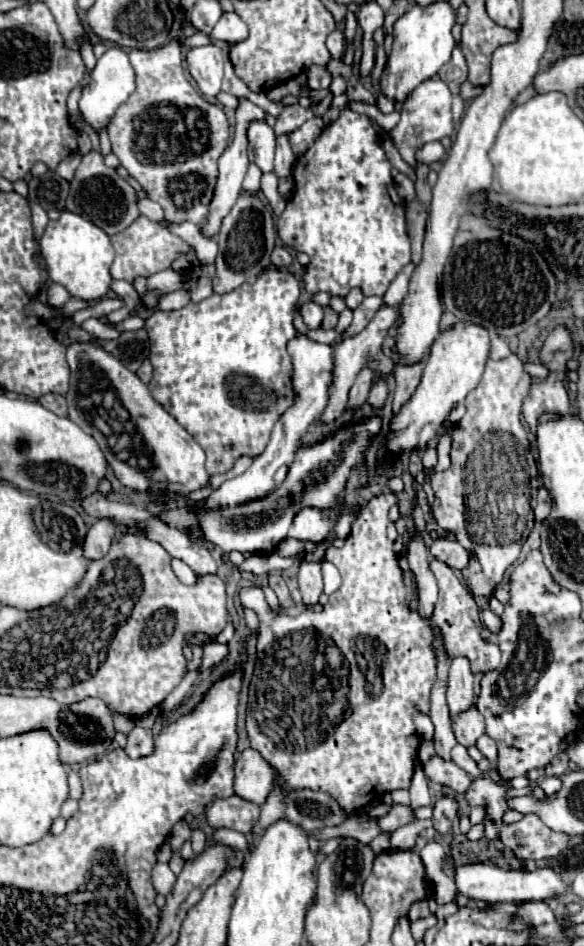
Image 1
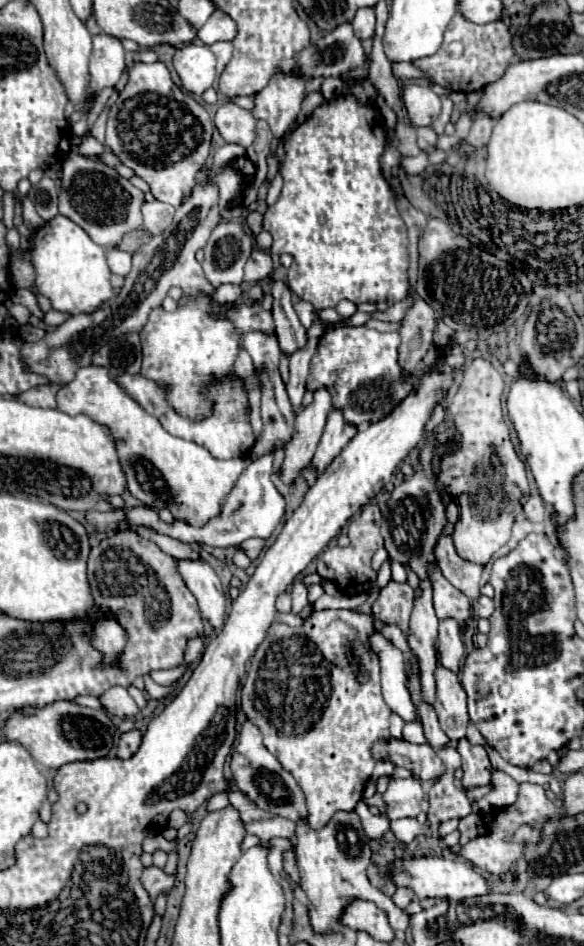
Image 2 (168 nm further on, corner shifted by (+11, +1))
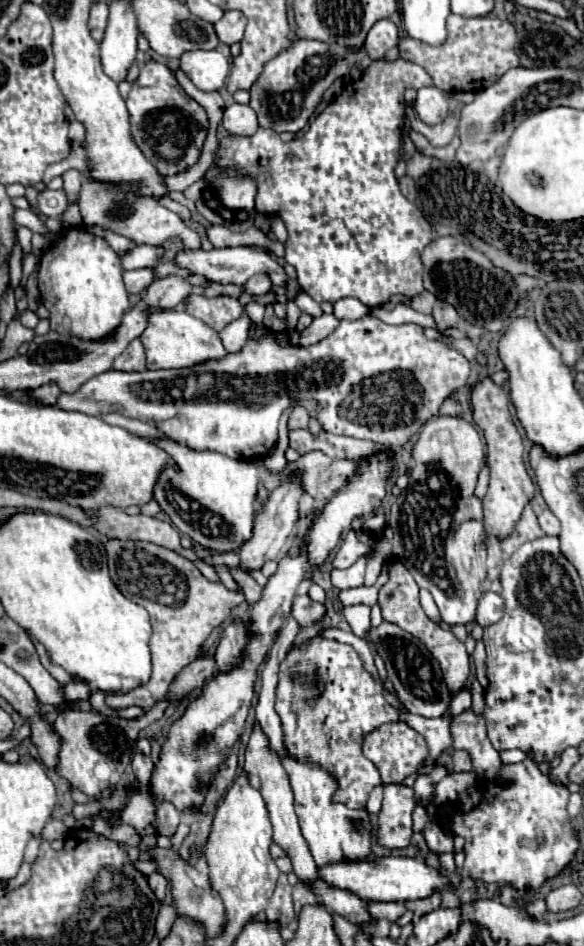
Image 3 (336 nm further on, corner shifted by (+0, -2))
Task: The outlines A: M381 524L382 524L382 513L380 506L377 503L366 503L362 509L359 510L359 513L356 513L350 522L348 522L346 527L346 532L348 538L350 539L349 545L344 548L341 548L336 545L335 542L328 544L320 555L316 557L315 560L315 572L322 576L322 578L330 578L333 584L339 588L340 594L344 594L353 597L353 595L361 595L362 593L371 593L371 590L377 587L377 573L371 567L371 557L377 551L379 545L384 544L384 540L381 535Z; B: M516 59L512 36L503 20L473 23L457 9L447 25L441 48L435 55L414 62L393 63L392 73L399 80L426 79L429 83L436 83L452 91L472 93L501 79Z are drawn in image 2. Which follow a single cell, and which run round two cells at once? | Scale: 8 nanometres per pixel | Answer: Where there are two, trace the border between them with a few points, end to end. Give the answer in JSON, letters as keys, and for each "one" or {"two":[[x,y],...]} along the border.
{"A":"one","B":{"two":[[411,64],[418,66],[434,82]]}}

